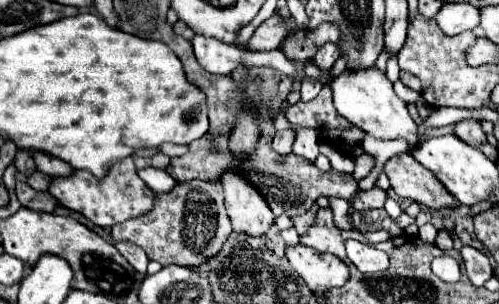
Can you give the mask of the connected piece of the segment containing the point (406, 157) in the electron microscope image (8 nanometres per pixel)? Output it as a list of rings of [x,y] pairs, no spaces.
[[[398,154],[386,162],[386,176],[394,192],[402,198],[416,200],[434,210],[458,208],[460,202],[444,188],[444,184],[424,168],[412,154]]]

